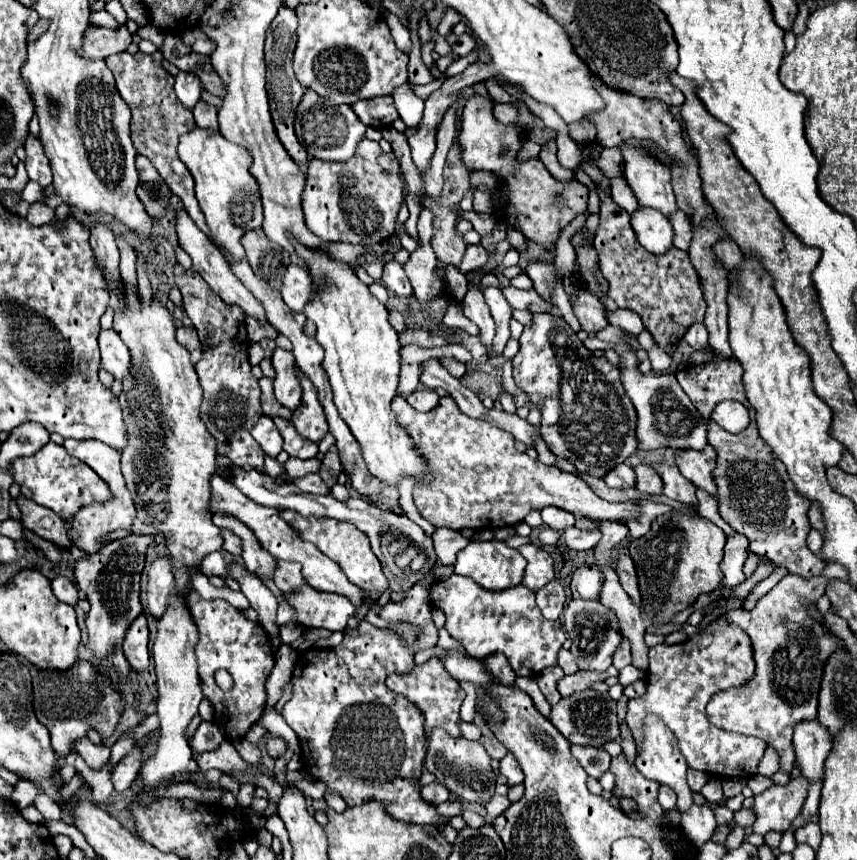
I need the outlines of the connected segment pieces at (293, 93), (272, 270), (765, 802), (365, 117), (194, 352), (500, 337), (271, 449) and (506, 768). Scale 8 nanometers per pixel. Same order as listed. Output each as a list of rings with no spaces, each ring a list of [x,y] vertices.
[[[282,5],[280,13],[276,15],[276,19],[272,21],[270,29],[268,29],[268,37],[264,43],[264,55],[266,55],[266,89],[268,89],[268,99],[270,99],[270,113],[274,119],[274,127],[278,131],[278,137],[282,141],[282,145],[286,147],[286,151],[290,153],[290,157],[296,163],[306,163],[308,155],[304,151],[304,147],[298,143],[296,135],[294,135],[294,113],[296,107],[304,95],[304,87],[300,85],[300,81],[296,81],[294,69],[292,69],[292,57],[294,57],[294,47],[296,47],[296,27],[298,27],[298,19],[296,19],[296,11]]]
[[[262,229],[248,231],[240,241],[246,249],[246,259],[250,261],[254,273],[260,279],[268,281],[268,285],[272,285],[274,289],[280,289],[286,267],[290,265],[288,253],[280,245],[270,241]]]
[[[796,777],[784,787],[768,787],[764,793],[754,797],[756,823],[752,829],[760,835],[768,831],[786,833],[792,827],[792,821],[800,815],[806,797],[808,781],[804,781],[804,777]]]
[[[374,97],[374,99],[364,99],[352,105],[354,113],[358,115],[358,119],[368,125],[368,127],[388,127],[398,119],[396,107],[392,97]]]
[[[180,327],[176,331],[176,339],[180,345],[184,345],[190,351],[192,363],[202,359],[202,345],[200,345],[200,339],[198,339],[198,333],[194,327]]]
[[[486,287],[484,289],[486,295],[486,303],[492,311],[492,317],[496,321],[496,337],[494,337],[494,345],[496,345],[496,357],[502,355],[506,341],[510,339],[510,331],[508,331],[508,321],[512,317],[512,307],[508,305],[508,301],[504,299],[502,291],[496,287]]]
[[[270,417],[258,419],[258,423],[252,429],[252,437],[260,443],[262,451],[270,457],[276,457],[282,451],[282,435]]]
[[[508,753],[508,755],[500,761],[500,773],[508,777],[508,785],[510,785],[510,787],[524,781],[524,773],[522,773],[518,761],[512,757],[512,753]]]

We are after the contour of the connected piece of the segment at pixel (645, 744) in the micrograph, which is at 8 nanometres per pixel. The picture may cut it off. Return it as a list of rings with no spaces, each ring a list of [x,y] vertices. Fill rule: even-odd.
[[[646,717],[644,719],[644,741],[640,743],[638,747],[638,755],[636,755],[636,761],[634,765],[638,767],[638,771],[648,777],[648,779],[656,779],[658,783],[662,785],[668,785],[672,787],[676,793],[678,793],[678,811],[686,811],[690,805],[692,805],[692,791],[686,783],[686,761],[678,749],[678,743],[676,743],[676,737],[674,733],[658,719],[658,717]]]

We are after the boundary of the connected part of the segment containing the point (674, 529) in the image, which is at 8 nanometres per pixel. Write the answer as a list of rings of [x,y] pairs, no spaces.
[[[672,509],[668,515],[660,515],[654,519],[652,529],[640,537],[632,539],[630,543],[630,557],[636,563],[636,573],[638,573],[638,585],[640,585],[640,595],[644,601],[644,611],[652,617],[652,623],[656,627],[662,627],[672,621],[672,617],[690,605],[696,603],[698,595],[702,593],[712,593],[722,585],[724,573],[720,571],[720,561],[722,561],[722,549],[726,543],[726,535],[720,527],[716,527],[712,521],[696,515],[684,515],[678,509]]]

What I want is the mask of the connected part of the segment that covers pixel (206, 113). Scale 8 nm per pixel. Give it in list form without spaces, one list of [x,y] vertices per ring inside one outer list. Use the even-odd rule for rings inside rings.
[[[200,99],[192,111],[194,111],[196,125],[200,125],[200,127],[208,127],[208,129],[216,129],[216,127],[218,127],[218,119],[216,119],[218,109],[216,109],[214,105],[208,105],[206,101]]]

